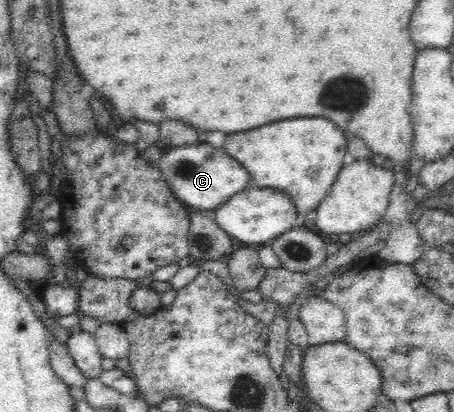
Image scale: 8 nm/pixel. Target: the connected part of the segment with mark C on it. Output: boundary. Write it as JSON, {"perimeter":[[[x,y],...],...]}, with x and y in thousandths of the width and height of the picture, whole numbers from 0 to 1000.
{"perimeter":[[[432,347],[361,362],[348,400],[357,430],[379,468],[419,510],[441,510],[467,519],[507,478],[551,454],[553,430],[542,408],[489,359],[463,350]]]}

